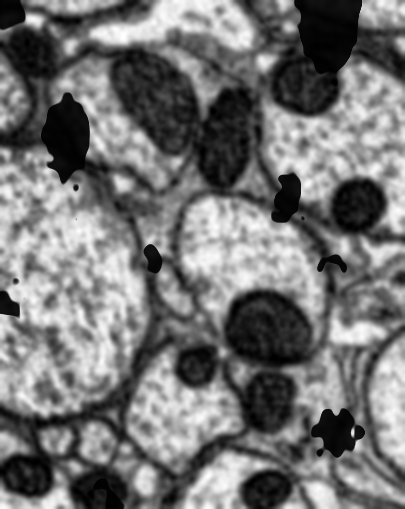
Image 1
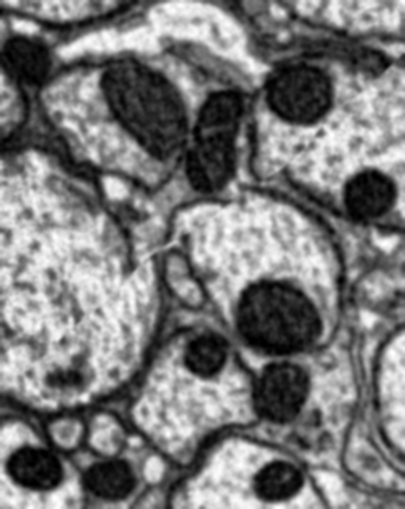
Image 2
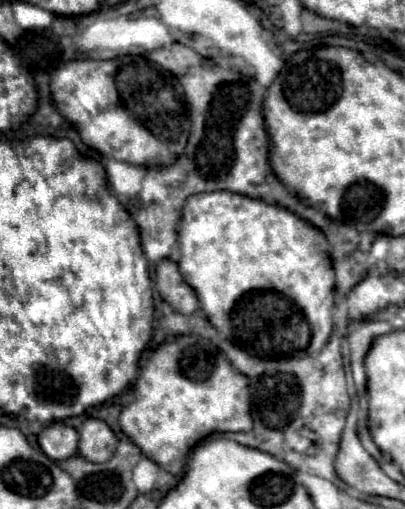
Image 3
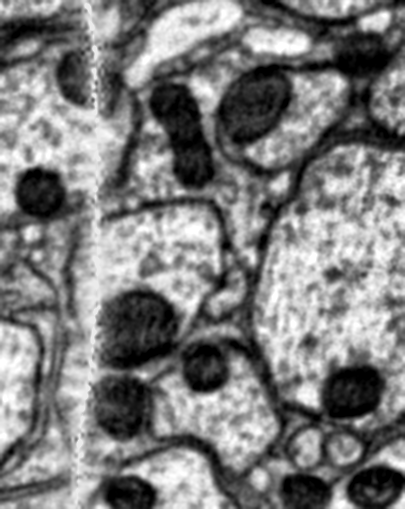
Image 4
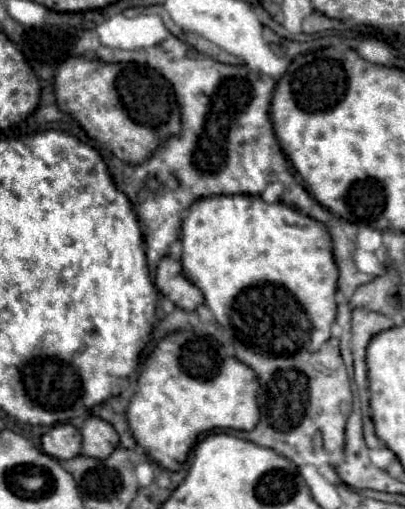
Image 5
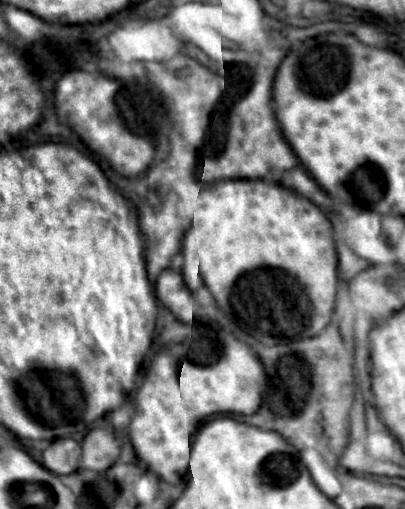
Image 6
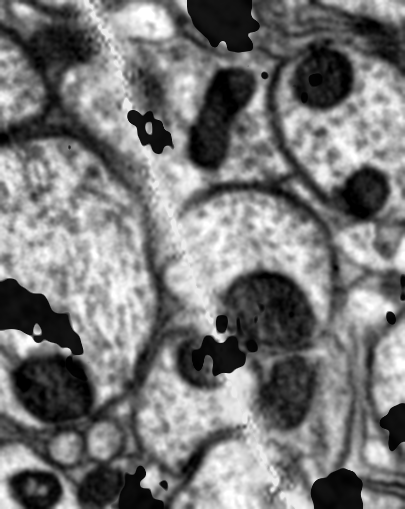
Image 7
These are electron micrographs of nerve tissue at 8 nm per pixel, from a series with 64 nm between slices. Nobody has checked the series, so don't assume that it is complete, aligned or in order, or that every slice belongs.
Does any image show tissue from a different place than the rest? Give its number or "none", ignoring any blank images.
none

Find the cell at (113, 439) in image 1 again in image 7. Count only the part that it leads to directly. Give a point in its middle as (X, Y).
(104, 440)

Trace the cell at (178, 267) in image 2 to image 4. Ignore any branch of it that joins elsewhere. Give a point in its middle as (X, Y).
(234, 291)

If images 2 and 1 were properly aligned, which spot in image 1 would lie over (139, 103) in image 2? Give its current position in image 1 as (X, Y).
(148, 95)

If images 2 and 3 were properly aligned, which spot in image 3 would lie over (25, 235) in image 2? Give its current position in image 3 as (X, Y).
(34, 227)

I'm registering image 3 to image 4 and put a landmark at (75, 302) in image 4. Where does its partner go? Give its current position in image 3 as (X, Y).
(331, 310)

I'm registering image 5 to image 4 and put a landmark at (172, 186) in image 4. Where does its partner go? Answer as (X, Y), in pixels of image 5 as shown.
(232, 178)

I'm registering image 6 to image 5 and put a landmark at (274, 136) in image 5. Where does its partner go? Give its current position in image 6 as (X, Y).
(274, 122)

